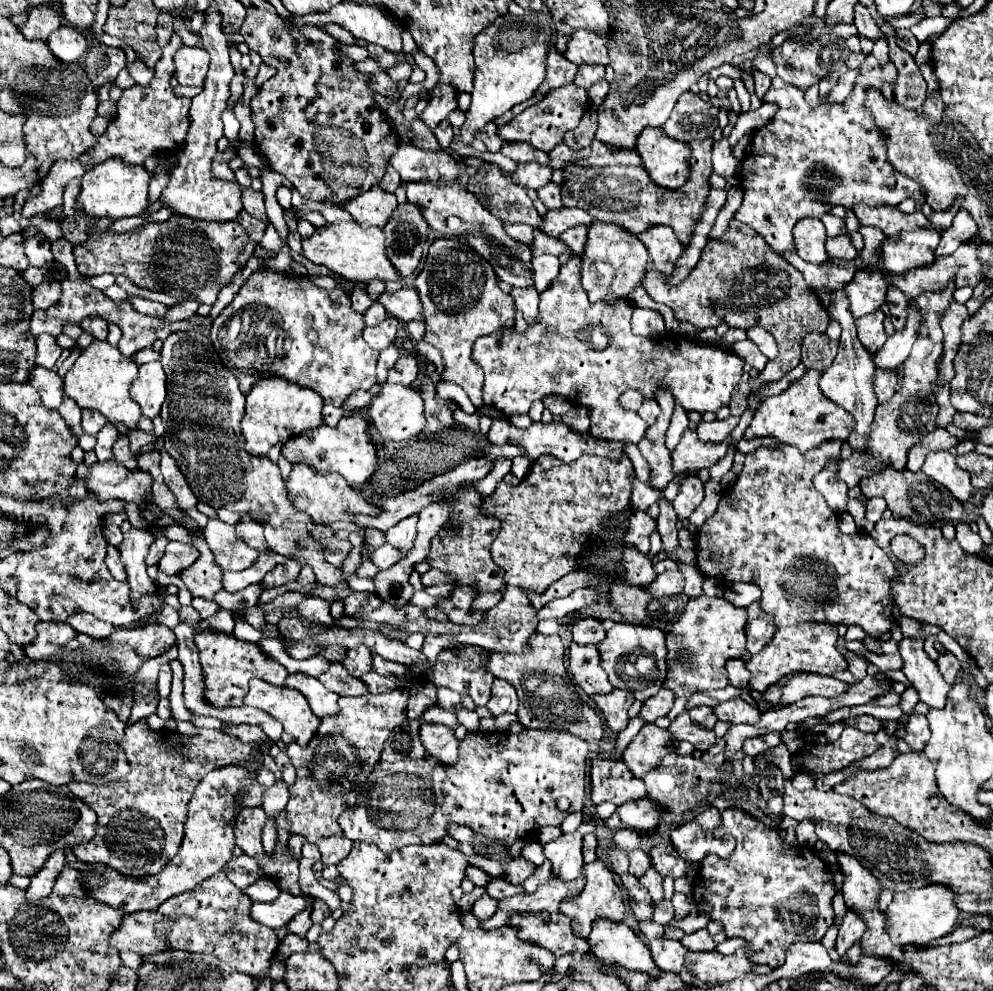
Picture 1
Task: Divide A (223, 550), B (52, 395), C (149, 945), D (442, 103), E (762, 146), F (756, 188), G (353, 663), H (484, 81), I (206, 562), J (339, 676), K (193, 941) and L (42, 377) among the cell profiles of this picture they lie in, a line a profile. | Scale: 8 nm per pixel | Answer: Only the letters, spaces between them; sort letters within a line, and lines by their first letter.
A
B L
C
D
E F
G
H
I
J
K

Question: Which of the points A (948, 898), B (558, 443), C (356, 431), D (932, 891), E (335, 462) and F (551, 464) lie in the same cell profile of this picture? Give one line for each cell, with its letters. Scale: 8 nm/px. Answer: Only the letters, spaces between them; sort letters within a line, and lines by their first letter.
A D
B
C E
F

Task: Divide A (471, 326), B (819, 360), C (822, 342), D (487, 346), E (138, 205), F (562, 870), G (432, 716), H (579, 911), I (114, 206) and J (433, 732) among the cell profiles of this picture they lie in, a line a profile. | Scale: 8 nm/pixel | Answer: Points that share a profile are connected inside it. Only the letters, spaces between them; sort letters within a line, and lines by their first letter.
A
B C
D
E I
F
G
H
J

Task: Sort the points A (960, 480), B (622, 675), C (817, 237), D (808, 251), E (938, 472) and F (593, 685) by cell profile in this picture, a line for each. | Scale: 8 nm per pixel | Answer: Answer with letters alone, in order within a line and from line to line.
A E
B
C D
F

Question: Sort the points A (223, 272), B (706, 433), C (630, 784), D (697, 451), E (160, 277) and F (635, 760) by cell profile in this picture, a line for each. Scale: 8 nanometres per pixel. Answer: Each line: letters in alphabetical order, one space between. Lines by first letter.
A E
B
C
D
F

